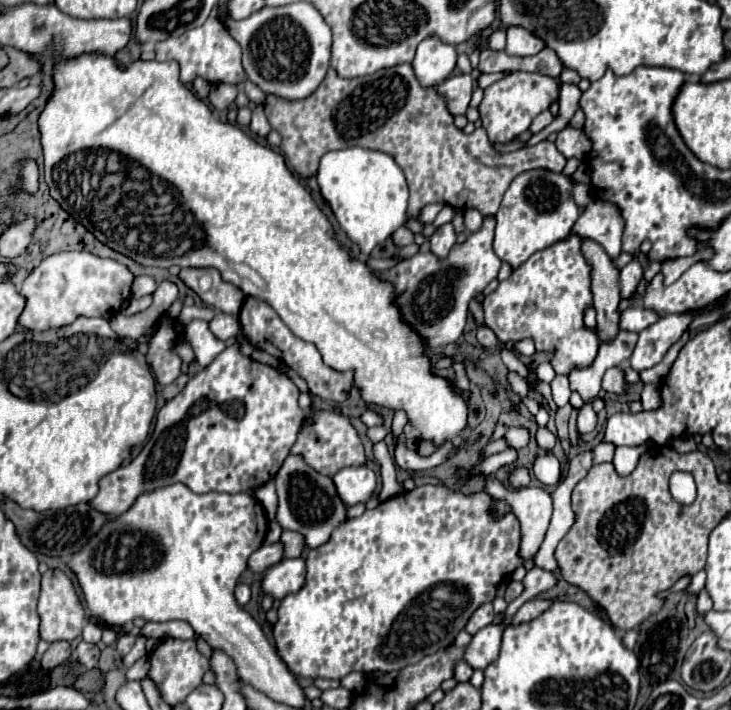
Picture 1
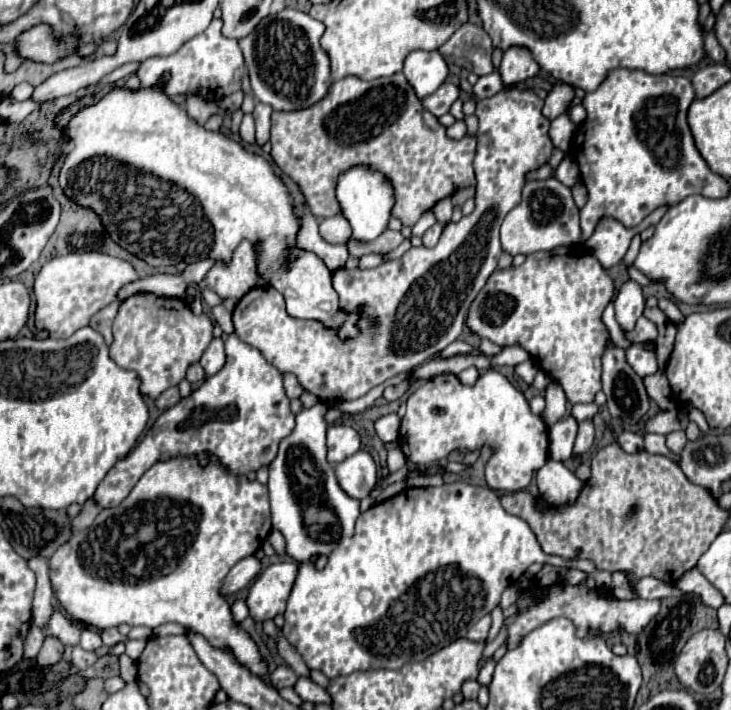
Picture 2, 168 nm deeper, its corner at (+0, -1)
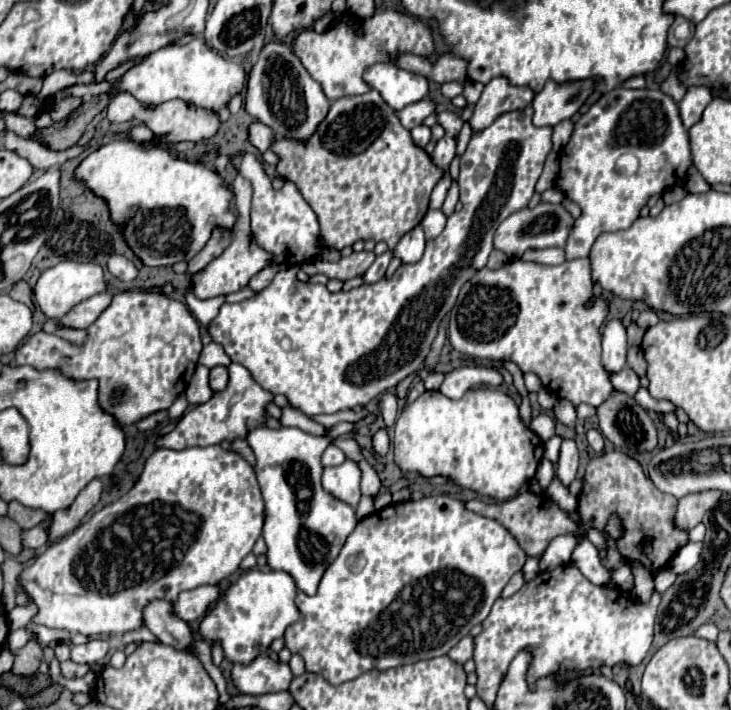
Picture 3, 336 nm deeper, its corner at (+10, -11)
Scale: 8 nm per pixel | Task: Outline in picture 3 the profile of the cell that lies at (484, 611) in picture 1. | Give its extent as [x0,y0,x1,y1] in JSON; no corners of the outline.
[448,636,474,664]

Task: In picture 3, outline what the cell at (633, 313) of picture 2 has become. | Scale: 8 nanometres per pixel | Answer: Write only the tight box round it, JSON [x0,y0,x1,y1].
[602,320,626,372]

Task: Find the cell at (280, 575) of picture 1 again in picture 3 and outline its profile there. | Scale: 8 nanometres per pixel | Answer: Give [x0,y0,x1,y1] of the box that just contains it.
[200,570,302,662]

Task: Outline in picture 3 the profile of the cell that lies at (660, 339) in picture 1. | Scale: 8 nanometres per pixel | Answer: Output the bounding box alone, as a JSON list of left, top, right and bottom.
[610,366,640,396]

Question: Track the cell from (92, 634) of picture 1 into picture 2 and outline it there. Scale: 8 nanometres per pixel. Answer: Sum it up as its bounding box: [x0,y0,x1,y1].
[80,628,102,650]

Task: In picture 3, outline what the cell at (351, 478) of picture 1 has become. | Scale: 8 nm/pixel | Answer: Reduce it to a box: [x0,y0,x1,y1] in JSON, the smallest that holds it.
[322,460,362,508]

